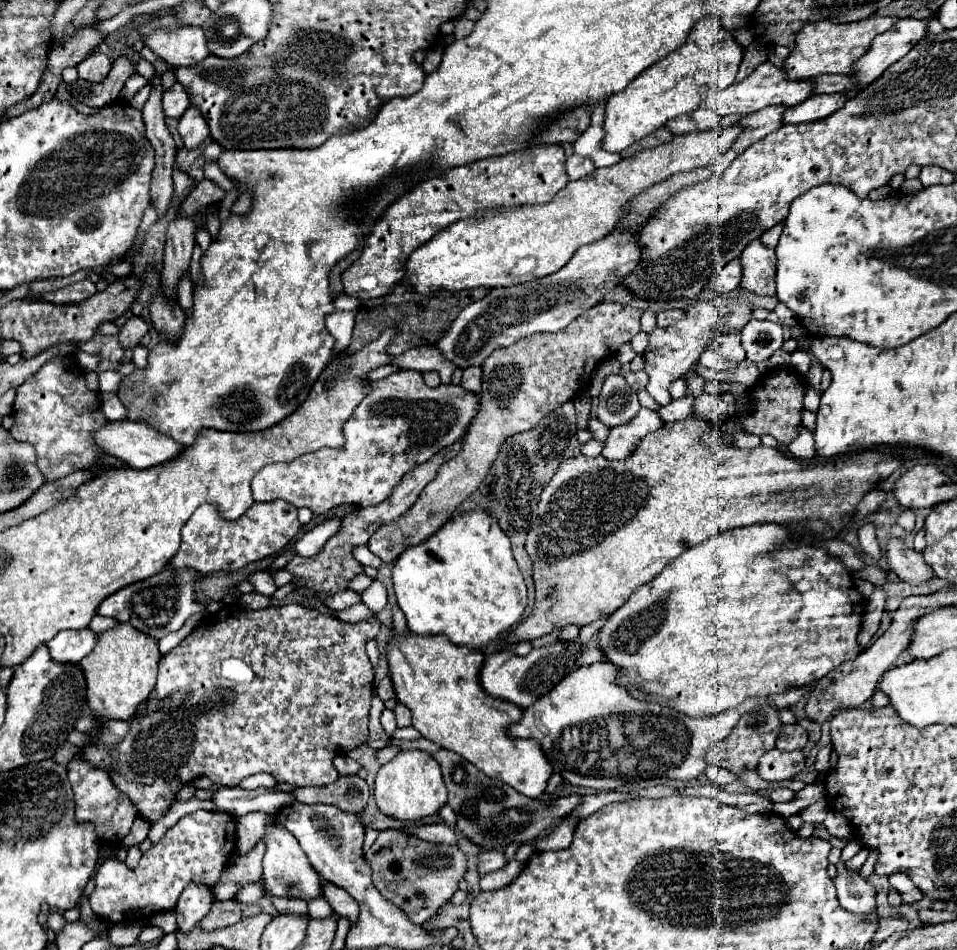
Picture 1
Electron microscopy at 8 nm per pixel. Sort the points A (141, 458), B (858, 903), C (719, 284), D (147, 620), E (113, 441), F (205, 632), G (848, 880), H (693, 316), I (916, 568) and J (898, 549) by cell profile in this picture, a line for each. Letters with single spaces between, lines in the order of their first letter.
A E
B G
C
D
F
H
I J

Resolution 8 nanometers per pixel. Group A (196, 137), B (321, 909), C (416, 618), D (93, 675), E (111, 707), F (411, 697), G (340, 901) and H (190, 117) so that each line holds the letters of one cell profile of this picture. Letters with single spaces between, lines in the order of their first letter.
A H
B
C
D E
F
G

